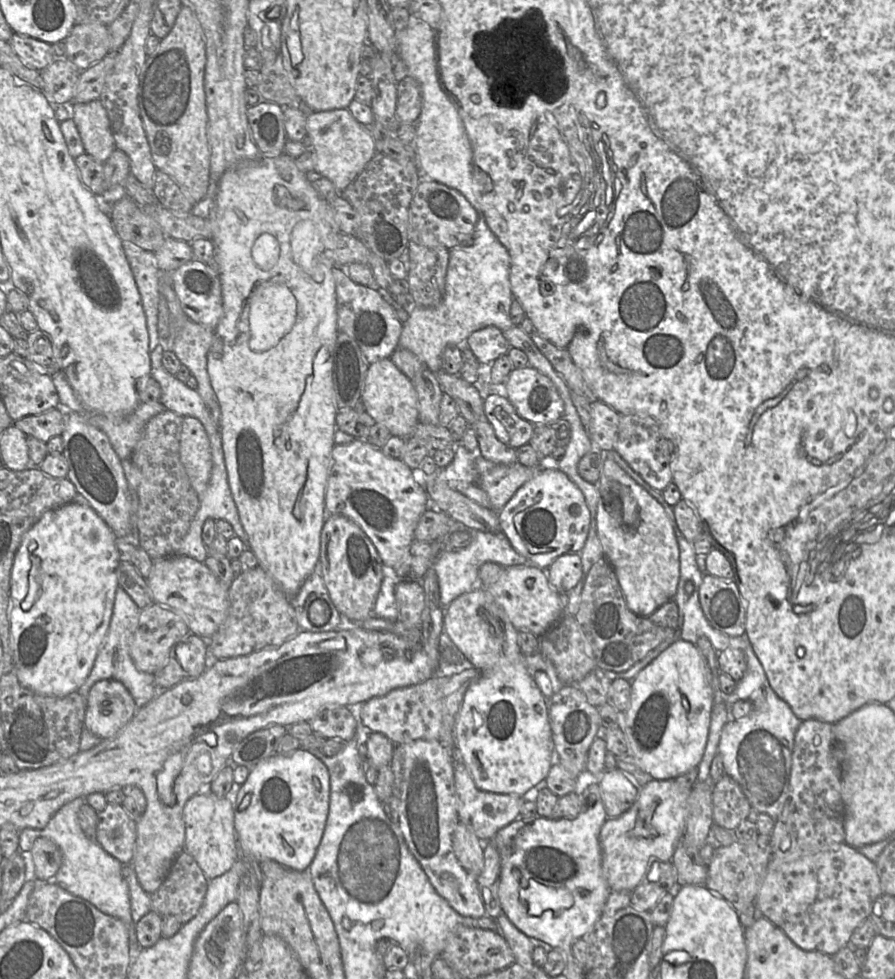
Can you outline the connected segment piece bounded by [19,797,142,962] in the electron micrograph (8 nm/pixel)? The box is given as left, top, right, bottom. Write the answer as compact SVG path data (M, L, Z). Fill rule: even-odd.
M76 798L64 804L51 817L42 829L25 828L19 832L19 848L22 853L29 853L37 837L46 837L53 841L62 852L62 864L53 881L69 893L91 903L102 913L120 919L129 929L130 962L139 949L134 922L131 917L128 884L123 876L123 864L109 855L94 840L85 836L77 821L79 808L86 803L85 798Z

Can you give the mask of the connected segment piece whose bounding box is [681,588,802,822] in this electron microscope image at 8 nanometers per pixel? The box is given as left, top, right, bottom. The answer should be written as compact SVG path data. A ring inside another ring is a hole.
M694 588L684 607L681 639L696 644L701 637L706 637L717 652L735 648L744 653L747 664L745 674L737 681L734 692L725 695L725 701L731 707L738 700L748 700L753 708L746 717L734 719L730 716L730 721L721 732L718 754L725 773L739 784L751 807L777 822L788 798L795 734L802 721L770 686L747 635L731 637L713 628L701 608L699 589Z

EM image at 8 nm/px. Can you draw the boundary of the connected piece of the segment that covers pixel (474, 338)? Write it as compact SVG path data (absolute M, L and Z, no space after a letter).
M487 326L473 332L467 345L481 366L489 366L500 356L508 354L511 346L495 326Z

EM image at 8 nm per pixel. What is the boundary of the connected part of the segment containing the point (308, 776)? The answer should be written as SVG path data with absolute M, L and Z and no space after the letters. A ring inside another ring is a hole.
M303 748L291 754L275 753L251 769L246 781L237 786L233 806L234 828L240 850L255 860L273 860L296 871L307 871L320 844L329 811L330 776L325 764Z

